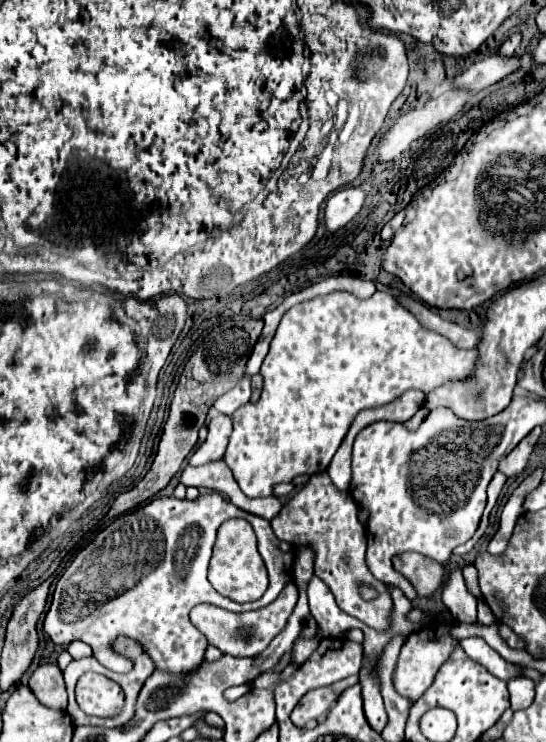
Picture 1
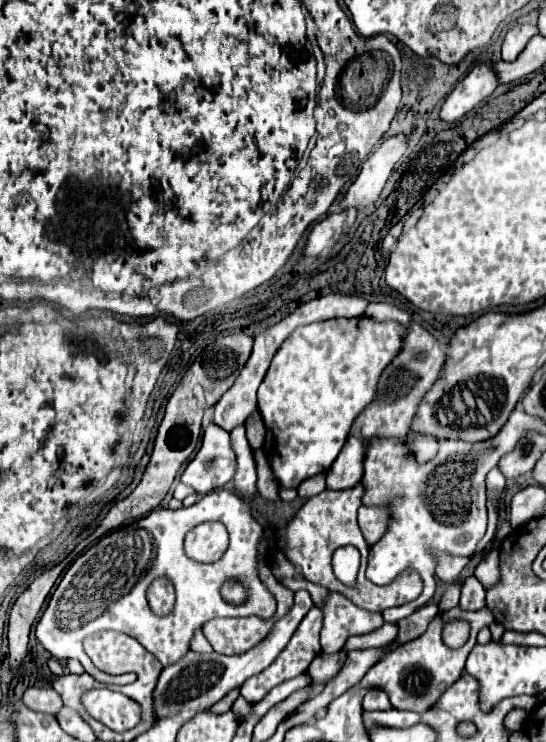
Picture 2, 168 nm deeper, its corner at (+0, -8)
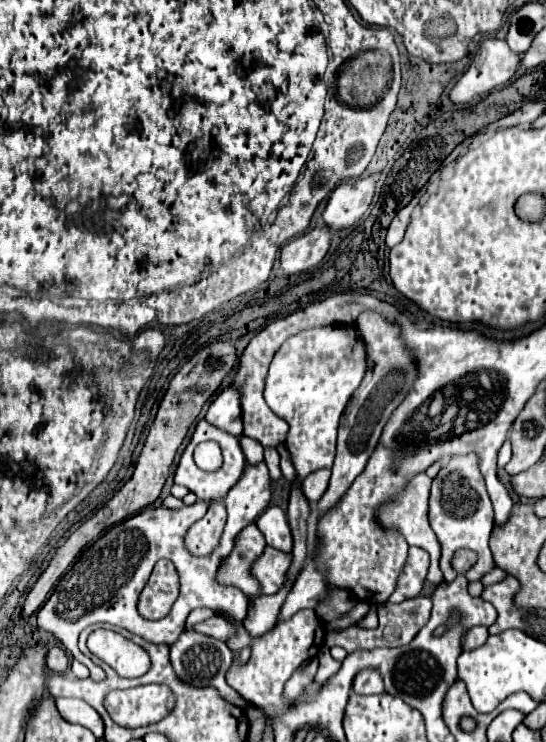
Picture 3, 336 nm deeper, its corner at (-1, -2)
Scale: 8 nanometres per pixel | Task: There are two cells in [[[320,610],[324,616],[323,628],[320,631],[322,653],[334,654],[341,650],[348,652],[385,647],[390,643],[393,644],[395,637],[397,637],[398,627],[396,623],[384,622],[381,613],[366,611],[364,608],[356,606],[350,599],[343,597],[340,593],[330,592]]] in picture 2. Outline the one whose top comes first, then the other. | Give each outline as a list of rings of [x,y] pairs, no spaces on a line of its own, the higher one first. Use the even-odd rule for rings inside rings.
[[[330,592],[320,610],[324,616],[320,646],[321,652],[325,654],[338,653],[347,638],[371,633],[384,623],[381,613],[366,611],[337,592]]]
[[[384,622],[379,629],[364,633],[363,635],[354,635],[347,638],[342,650],[345,652],[352,650],[362,650],[369,648],[380,648],[393,644],[397,637],[398,627],[396,623]]]

